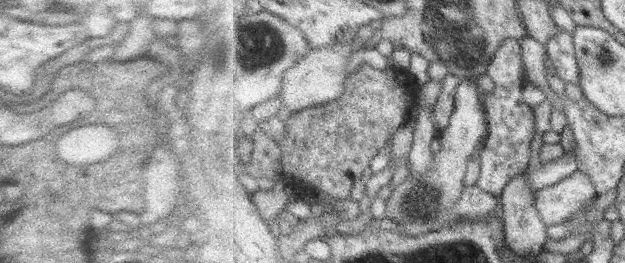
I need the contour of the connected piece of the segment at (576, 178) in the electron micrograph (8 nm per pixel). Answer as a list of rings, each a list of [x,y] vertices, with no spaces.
[[[578,170],[576,173],[570,174],[570,177],[560,180],[557,184],[542,188],[536,193],[536,204],[540,208],[540,213],[546,224],[558,225],[558,223],[570,222],[570,219],[582,211],[582,209],[588,209],[590,201],[596,197],[598,190],[594,180],[590,177],[590,174]]]

